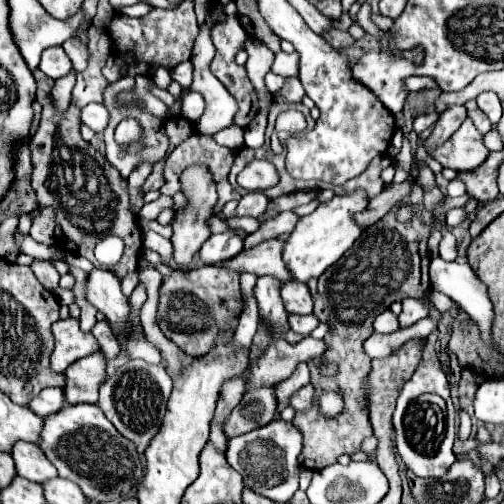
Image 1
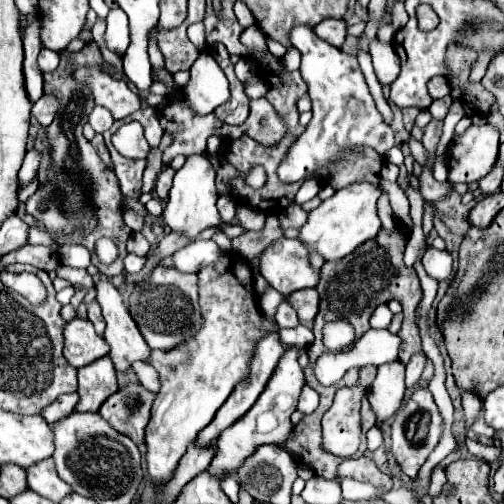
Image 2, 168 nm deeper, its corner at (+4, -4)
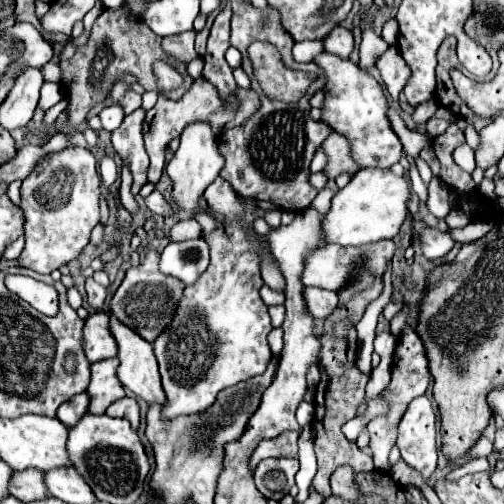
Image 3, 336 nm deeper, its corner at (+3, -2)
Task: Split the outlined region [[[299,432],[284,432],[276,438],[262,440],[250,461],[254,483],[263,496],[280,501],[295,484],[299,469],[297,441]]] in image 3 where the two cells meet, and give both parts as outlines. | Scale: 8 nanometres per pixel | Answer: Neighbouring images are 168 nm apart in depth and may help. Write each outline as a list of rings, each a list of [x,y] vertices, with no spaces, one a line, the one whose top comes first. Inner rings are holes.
[[[301,431],[284,432],[282,435],[276,436],[276,438],[262,440],[249,460],[252,473],[256,469],[258,463],[263,459],[270,457],[297,457],[297,441],[300,434]]]
[[[270,457],[261,460],[253,472],[258,491],[263,496],[280,501],[295,484],[295,474],[299,469],[297,457]]]

